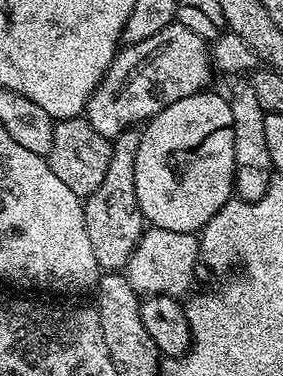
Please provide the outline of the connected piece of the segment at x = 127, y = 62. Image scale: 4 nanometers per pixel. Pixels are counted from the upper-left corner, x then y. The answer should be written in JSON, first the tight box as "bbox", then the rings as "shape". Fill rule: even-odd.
{"bbox":[86,21,214,140],"shape":[[[173,21],[150,40],[133,46],[124,46],[108,65],[103,80],[89,96],[86,117],[93,129],[109,140],[117,138],[124,130],[138,123],[147,123],[158,112],[170,108],[174,100],[201,93],[214,75],[210,46],[205,39],[194,36],[190,28]]]}

